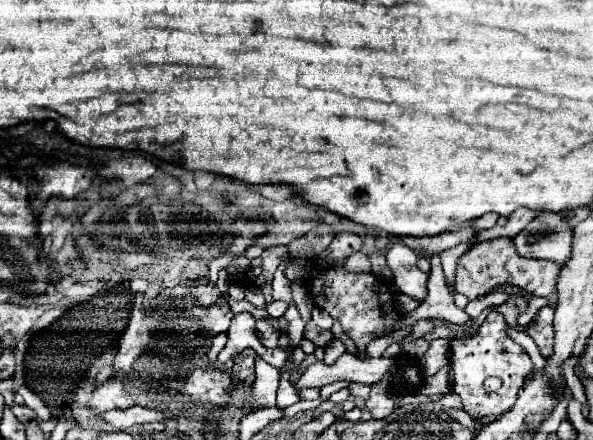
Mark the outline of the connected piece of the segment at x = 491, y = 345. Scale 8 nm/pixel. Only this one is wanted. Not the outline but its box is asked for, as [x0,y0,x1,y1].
[449,312,533,420]

